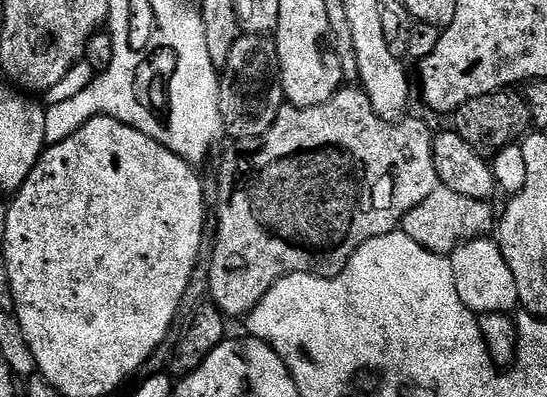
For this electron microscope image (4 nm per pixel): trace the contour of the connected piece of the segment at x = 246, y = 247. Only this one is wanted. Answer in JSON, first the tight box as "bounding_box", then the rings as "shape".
{"bounding_box":[208,86,439,318],"shape":[[[342,86],[333,97],[327,102],[323,102],[319,106],[311,106],[310,108],[296,108],[293,104],[286,103],[279,110],[279,114],[275,118],[275,122],[271,126],[271,130],[267,130],[267,134],[263,134],[254,140],[239,140],[225,152],[225,157],[221,160],[221,177],[217,180],[217,208],[221,211],[221,237],[217,240],[217,245],[213,248],[213,265],[209,268],[209,296],[208,299],[215,305],[219,311],[223,313],[226,318],[233,318],[233,316],[241,316],[241,318],[248,317],[250,312],[255,310],[255,306],[263,298],[263,294],[267,294],[267,290],[271,290],[271,286],[276,280],[282,280],[285,276],[290,276],[296,272],[306,272],[312,276],[324,276],[326,278],[337,276],[347,266],[347,262],[355,254],[355,250],[359,250],[359,246],[363,246],[363,242],[371,242],[371,238],[379,238],[388,232],[396,232],[402,227],[405,215],[411,210],[415,210],[415,206],[419,206],[419,202],[423,202],[423,198],[427,198],[427,194],[431,194],[439,187],[437,178],[437,171],[435,170],[435,158],[433,157],[433,137],[435,135],[434,129],[429,129],[427,125],[421,120],[405,120],[406,118],[398,119],[394,122],[392,119],[380,116],[375,110],[375,106],[371,104],[371,98],[365,93],[365,89],[360,86]]]}

